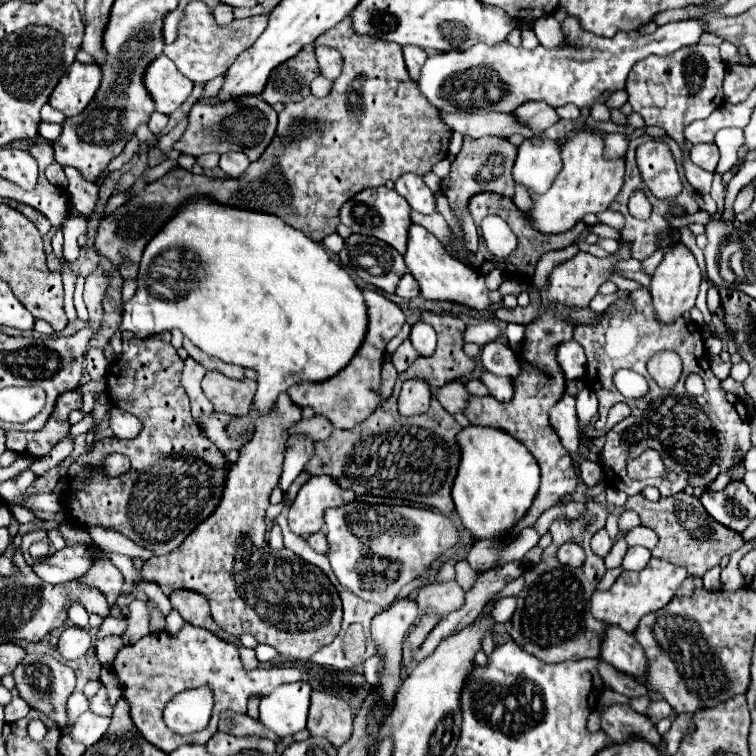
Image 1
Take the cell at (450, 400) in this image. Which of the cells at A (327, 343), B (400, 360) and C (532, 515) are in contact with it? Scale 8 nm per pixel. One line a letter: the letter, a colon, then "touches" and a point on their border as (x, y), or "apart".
A: apart
B: apart
C: touches (467, 403)

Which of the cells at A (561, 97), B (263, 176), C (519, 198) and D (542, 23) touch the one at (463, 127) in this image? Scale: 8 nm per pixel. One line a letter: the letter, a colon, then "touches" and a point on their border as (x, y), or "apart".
A: touches (477, 112)
B: touches (445, 122)
C: apart
D: apart

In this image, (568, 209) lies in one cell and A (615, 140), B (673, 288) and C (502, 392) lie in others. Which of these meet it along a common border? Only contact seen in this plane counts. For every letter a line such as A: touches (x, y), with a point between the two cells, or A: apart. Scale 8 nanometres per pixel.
A: touches (603, 152)
B: apart
C: apart

